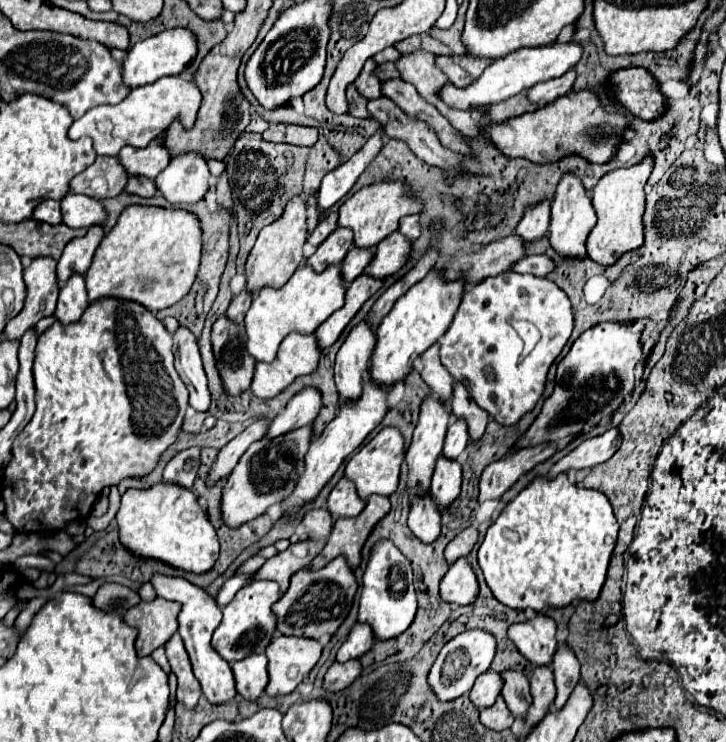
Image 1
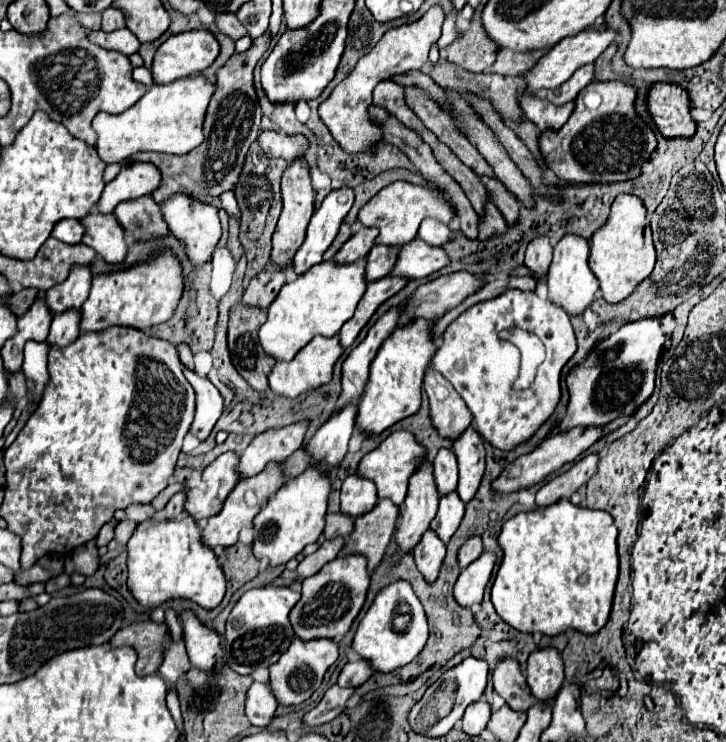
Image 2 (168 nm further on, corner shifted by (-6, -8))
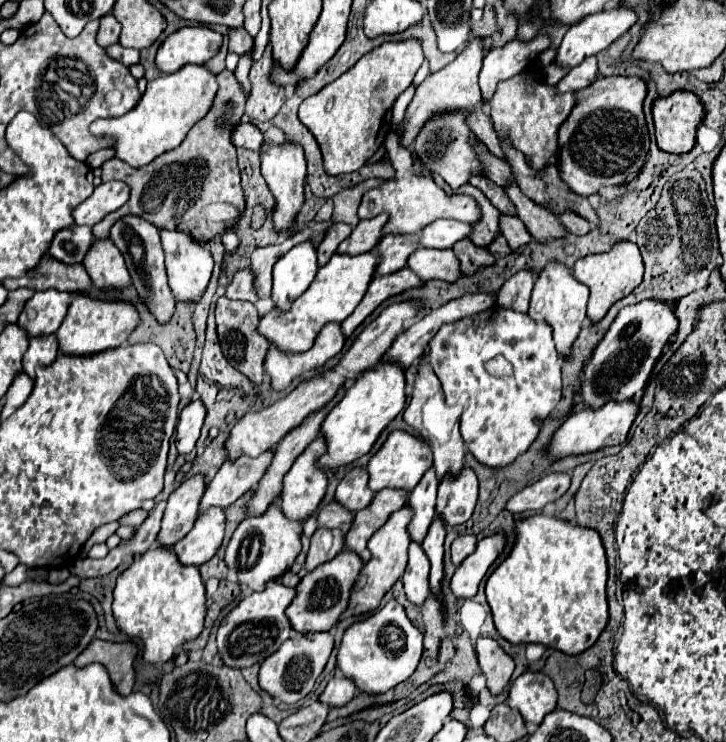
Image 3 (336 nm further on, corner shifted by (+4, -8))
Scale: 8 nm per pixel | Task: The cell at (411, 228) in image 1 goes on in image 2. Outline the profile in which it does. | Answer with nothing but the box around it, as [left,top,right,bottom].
[417,218,457,246]

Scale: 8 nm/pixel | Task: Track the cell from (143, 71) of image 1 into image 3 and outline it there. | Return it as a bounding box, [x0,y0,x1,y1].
[157,26,223,74]

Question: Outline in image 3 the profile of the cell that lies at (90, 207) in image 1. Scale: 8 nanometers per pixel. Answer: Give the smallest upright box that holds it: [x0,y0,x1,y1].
[83,238,131,288]

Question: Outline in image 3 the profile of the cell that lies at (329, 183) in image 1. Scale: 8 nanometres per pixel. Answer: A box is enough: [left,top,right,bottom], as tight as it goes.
[273,244,317,310]

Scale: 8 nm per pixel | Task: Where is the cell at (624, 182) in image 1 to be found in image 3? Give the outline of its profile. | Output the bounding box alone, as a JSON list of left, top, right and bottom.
[573,240,643,322]

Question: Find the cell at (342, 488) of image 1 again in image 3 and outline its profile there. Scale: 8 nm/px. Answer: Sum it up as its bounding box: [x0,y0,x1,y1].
[335,468,373,512]

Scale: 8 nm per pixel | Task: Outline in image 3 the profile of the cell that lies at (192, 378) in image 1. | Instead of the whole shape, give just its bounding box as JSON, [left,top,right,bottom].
[175,398,205,454]

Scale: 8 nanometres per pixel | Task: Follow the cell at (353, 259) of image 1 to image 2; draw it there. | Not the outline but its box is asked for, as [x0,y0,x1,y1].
[367,246,401,282]

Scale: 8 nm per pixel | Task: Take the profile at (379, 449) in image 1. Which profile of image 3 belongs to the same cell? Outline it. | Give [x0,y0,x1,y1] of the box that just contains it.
[367,430,433,492]

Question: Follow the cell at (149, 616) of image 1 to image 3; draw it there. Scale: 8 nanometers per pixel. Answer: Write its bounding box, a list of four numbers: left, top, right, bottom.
[75,640,137,696]

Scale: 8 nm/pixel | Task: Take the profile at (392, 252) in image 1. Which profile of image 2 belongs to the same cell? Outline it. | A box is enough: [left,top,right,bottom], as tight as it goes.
[391,238,449,278]

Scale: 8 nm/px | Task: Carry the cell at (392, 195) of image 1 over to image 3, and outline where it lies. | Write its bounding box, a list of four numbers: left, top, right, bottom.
[359,132,479,234]

